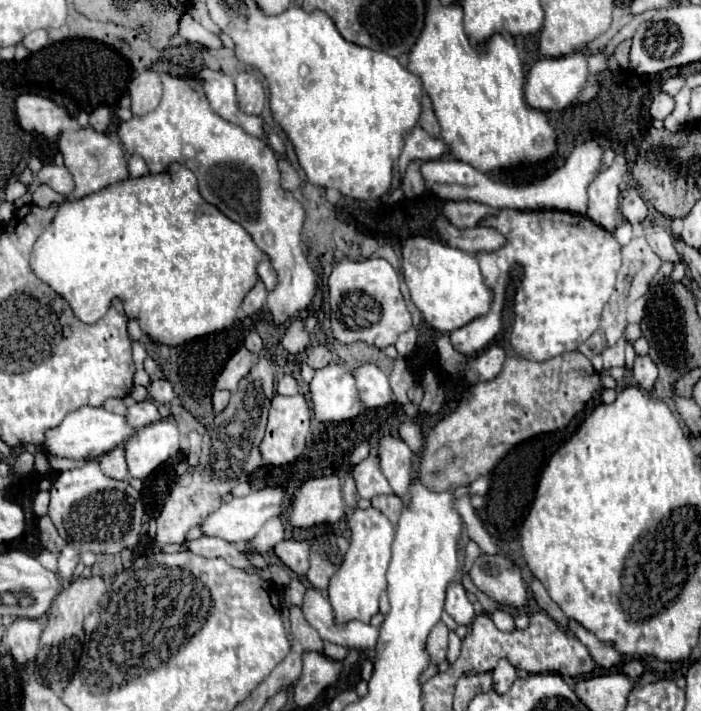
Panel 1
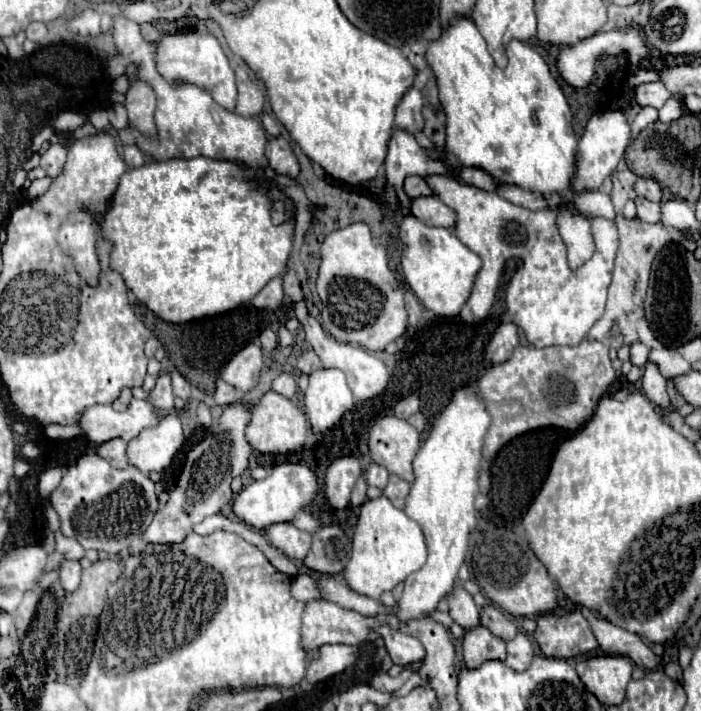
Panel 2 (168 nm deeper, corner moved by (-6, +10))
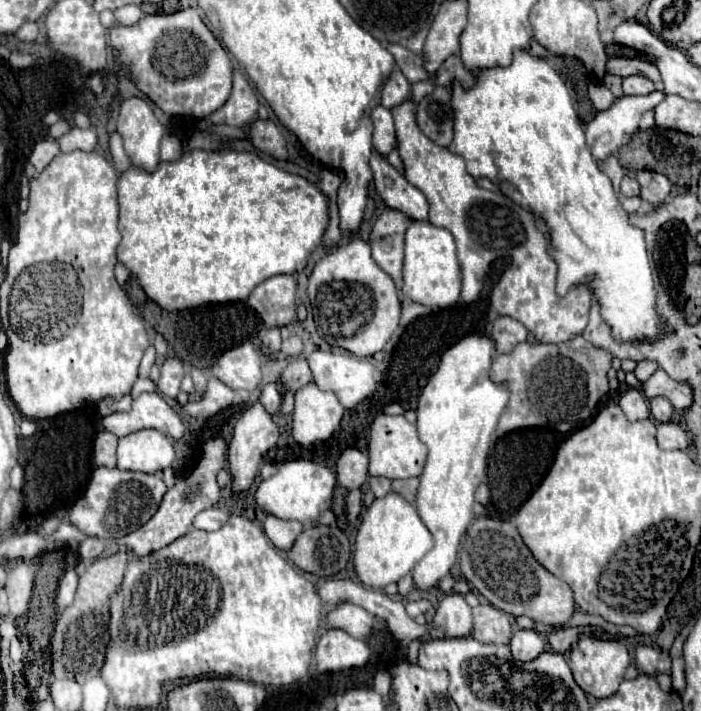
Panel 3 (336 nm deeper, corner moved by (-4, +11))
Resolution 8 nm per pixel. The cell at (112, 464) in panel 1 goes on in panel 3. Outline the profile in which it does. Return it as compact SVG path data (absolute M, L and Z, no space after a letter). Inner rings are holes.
M108 431L98 433L94 443L94 463L104 467L116 467L116 447L118 447L116 435Z

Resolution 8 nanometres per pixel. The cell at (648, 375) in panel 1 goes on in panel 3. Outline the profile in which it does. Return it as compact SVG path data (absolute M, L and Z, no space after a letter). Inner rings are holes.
M654 397L654 399L650 399L650 411L652 411L652 417L662 423L662 421L670 421L674 407L670 405L670 401L666 397Z

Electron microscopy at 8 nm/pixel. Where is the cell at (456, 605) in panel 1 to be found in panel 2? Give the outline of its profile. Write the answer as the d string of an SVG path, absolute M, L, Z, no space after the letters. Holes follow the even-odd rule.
M454 588L448 596L448 606L450 606L450 616L456 624L460 624L464 630L476 628L480 624L480 616L478 616L478 608L472 600L472 596L462 588Z

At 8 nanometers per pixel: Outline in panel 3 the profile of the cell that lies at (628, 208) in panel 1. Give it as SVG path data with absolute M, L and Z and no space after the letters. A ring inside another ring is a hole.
M638 171L636 173L636 179L640 183L640 197L646 199L648 203L652 205L660 205L666 201L670 189L668 189L668 179L656 171Z

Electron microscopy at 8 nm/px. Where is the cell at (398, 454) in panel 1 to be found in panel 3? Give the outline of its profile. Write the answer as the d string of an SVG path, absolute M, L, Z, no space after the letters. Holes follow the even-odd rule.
M378 415L370 429L368 439L370 475L384 475L388 479L418 477L426 463L426 445L418 439L416 425L408 423L402 415Z

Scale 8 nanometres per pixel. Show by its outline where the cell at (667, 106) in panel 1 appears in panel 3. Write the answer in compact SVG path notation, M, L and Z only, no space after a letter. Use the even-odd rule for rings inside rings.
M640 75L626 77L622 87L624 87L624 95L646 95L646 93L656 91L654 83L650 79L646 79L646 77L640 77Z

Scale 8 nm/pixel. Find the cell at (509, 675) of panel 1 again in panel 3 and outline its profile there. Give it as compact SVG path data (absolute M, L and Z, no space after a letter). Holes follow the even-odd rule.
M518 629L508 645L514 661L534 661L534 657L538 657L544 651L544 641L536 631Z

